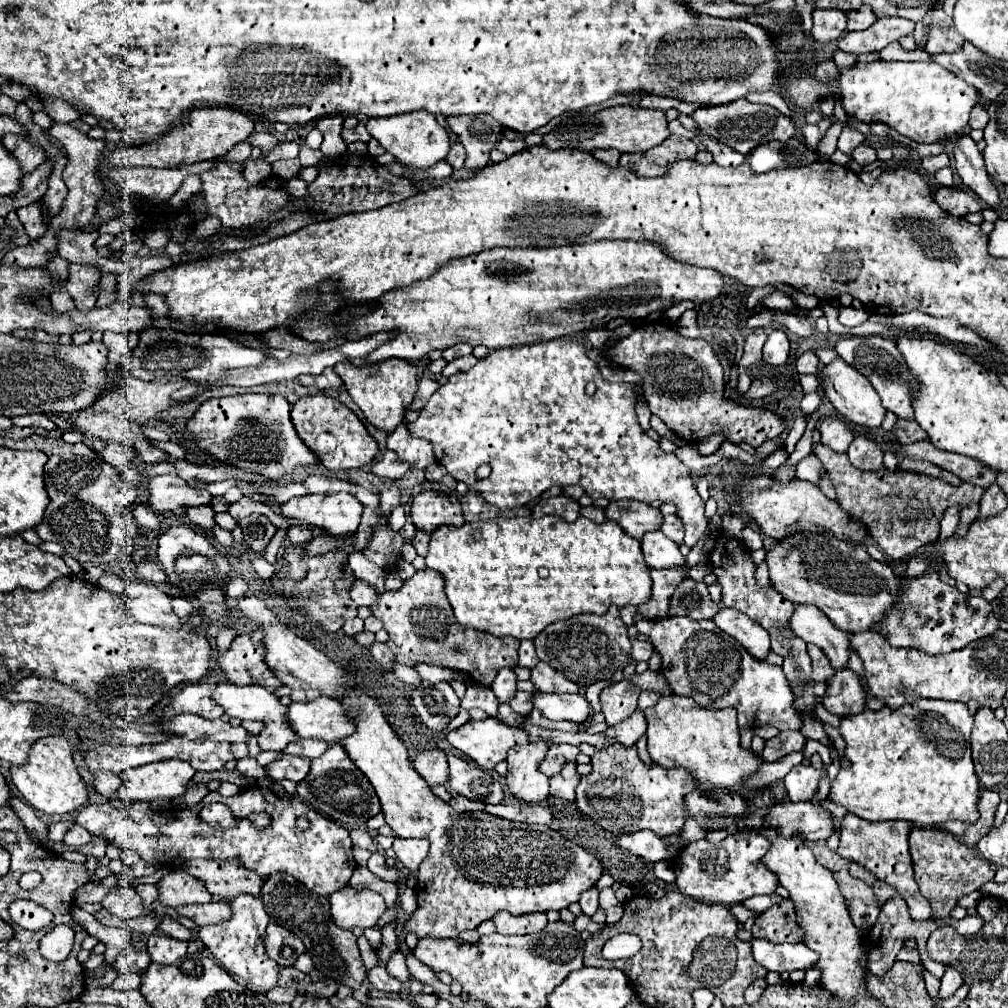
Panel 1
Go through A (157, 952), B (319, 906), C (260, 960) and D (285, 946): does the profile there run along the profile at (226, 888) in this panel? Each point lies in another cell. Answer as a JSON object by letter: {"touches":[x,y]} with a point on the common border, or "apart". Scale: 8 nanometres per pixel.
{"A":"apart","B":{"touches":[262,887]},"C":{"touches":[244,893]},"D":"apart"}

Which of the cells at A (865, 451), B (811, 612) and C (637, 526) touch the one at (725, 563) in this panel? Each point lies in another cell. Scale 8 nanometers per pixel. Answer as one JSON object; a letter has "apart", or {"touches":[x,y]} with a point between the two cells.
{"A":"apart","B":{"touches":[793,630]},"C":"apart"}

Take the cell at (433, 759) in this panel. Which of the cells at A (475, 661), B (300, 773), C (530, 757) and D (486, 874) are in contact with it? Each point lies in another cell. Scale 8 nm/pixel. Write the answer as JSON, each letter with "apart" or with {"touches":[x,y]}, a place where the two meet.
{"A":"apart","B":"apart","C":"apart","D":{"touches":[420,775]}}

